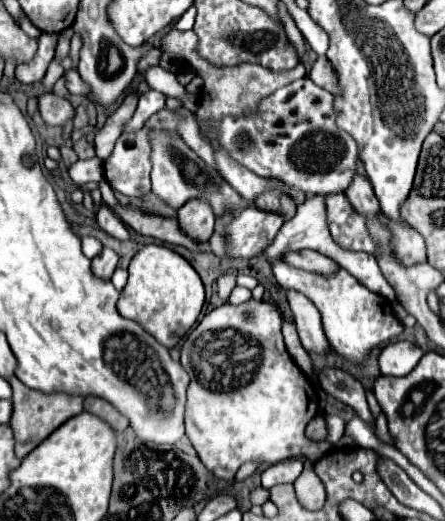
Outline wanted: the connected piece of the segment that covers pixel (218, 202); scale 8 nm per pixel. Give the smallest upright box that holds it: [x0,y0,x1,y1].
[151,133,249,217]

